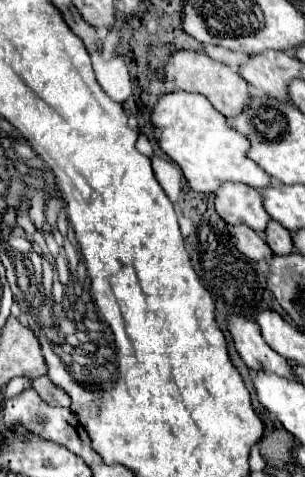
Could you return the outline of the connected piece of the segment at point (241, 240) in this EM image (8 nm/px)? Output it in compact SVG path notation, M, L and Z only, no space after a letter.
M246 224L228 226L228 232L230 232L234 246L244 256L248 256L252 260L270 260L272 258L272 250L268 248L268 244L264 244L264 238L258 236L256 232L252 232L252 228L248 228Z

